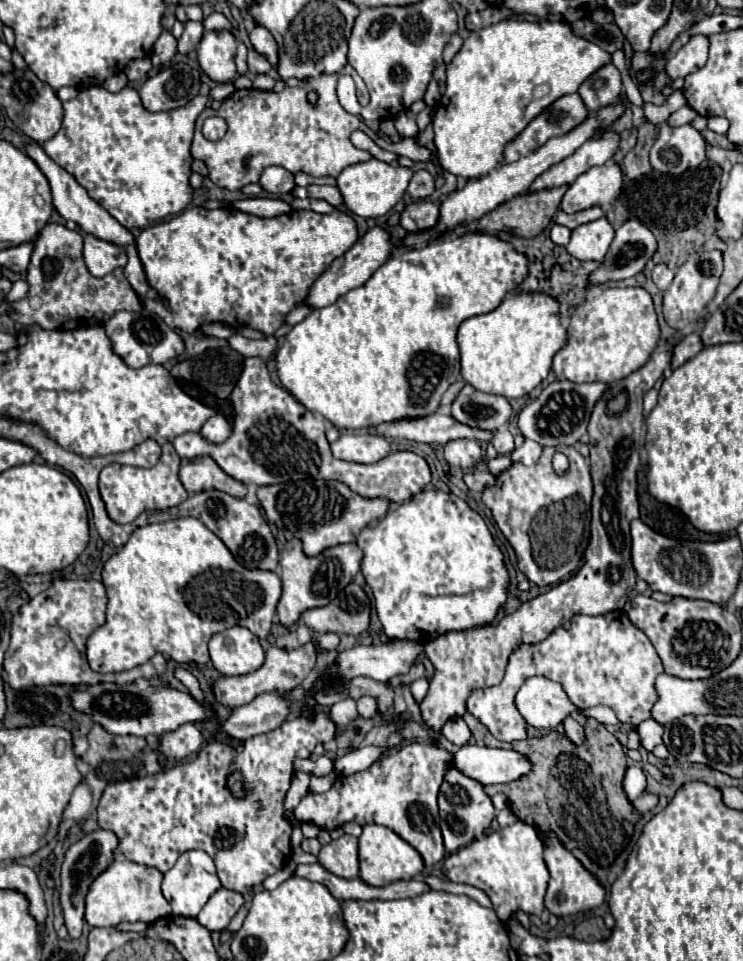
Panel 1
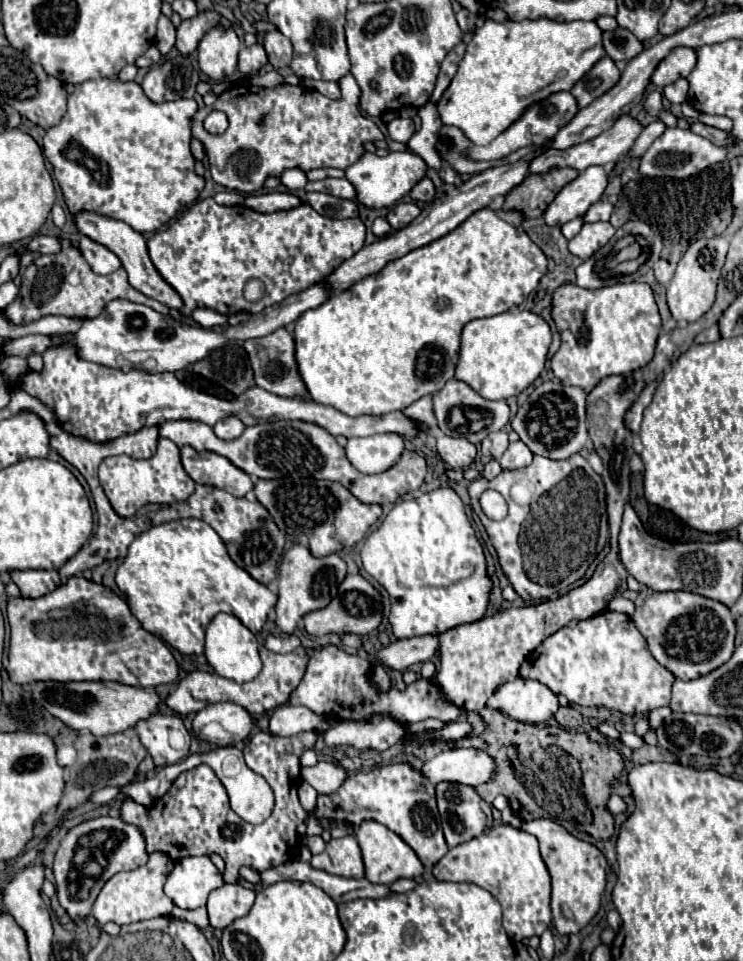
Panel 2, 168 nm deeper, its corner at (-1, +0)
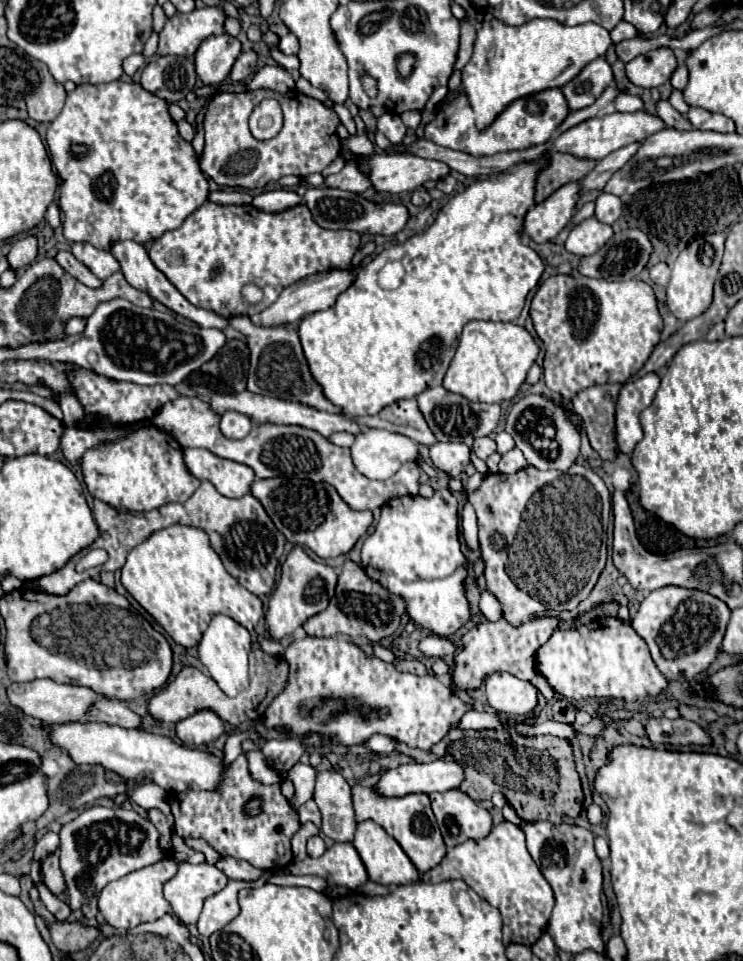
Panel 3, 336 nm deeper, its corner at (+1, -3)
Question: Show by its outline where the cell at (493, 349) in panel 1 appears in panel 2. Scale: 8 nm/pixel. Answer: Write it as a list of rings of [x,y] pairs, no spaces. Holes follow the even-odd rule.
[[[509,309],[505,313],[473,319],[463,327],[459,363],[455,379],[465,381],[481,397],[487,399],[509,399],[525,391],[543,371],[549,345],[551,345],[549,323],[527,309]]]

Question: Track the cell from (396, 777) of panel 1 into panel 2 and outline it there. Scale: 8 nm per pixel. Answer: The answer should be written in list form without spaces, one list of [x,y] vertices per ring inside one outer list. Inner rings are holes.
[[[389,763],[367,773],[349,775],[343,785],[329,795],[317,797],[315,817],[331,817],[359,827],[363,821],[377,821],[395,831],[421,859],[425,871],[431,873],[435,863],[447,853],[447,843],[439,825],[439,811],[435,803],[435,785],[411,763]]]

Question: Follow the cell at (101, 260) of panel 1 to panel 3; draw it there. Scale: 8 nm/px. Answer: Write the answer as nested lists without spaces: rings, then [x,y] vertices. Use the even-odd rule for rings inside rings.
[[[73,244],[71,246],[71,254],[83,262],[97,278],[105,280],[111,274],[115,274],[119,270],[119,262],[111,252],[105,250],[97,250],[91,244]]]

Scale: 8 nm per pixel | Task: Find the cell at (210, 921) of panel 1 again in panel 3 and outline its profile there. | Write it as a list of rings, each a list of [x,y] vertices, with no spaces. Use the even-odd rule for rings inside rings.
[[[229,882],[221,892],[205,900],[203,912],[199,916],[197,928],[201,936],[211,936],[213,932],[221,930],[225,924],[229,924],[239,914],[239,902],[237,902],[237,890],[243,886],[243,882]]]

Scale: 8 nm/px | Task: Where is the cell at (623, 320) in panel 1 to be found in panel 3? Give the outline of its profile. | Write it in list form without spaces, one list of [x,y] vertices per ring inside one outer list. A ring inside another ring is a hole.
[[[555,274],[537,288],[529,314],[545,346],[543,382],[565,400],[595,384],[627,382],[643,368],[663,328],[655,292],[641,280],[607,282],[581,274]]]

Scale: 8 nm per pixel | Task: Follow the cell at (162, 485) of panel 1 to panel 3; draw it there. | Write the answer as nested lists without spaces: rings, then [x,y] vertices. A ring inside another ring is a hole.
[[[153,424],[137,428],[117,442],[87,450],[81,456],[81,472],[93,498],[129,512],[147,512],[171,502],[185,502],[201,484],[187,470],[179,442]]]

